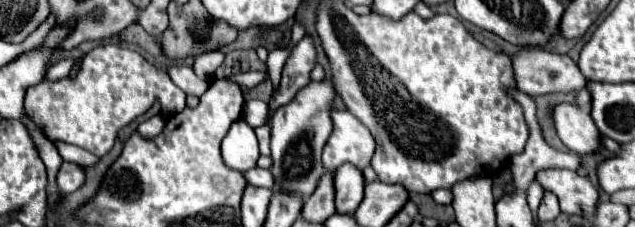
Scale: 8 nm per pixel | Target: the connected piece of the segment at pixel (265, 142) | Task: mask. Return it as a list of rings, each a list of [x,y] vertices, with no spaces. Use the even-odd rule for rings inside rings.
[[[264,123],[262,127],[256,127],[254,131],[260,143],[260,155],[270,155],[270,125]]]

